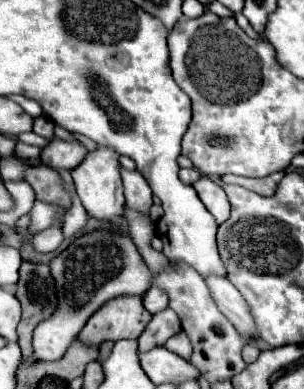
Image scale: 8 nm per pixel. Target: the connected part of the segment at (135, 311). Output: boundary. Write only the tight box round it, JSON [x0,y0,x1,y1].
[79,296,151,346]

